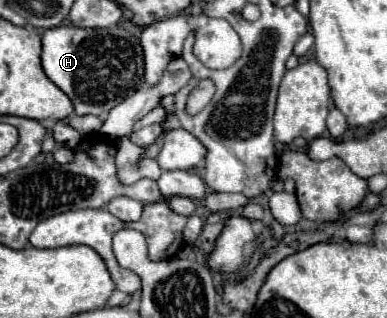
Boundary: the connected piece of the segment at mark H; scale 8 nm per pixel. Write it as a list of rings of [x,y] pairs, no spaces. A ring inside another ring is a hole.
[[[55,26],[43,32],[43,70],[75,106],[75,114],[105,116],[113,106],[143,86],[143,50],[139,40],[119,26],[75,28]]]

